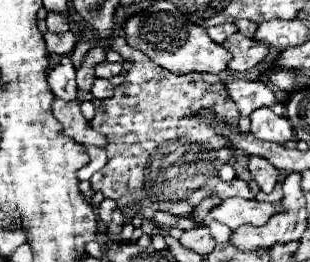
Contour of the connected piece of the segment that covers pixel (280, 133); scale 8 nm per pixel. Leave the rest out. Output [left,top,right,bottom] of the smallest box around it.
[251,108,293,144]

